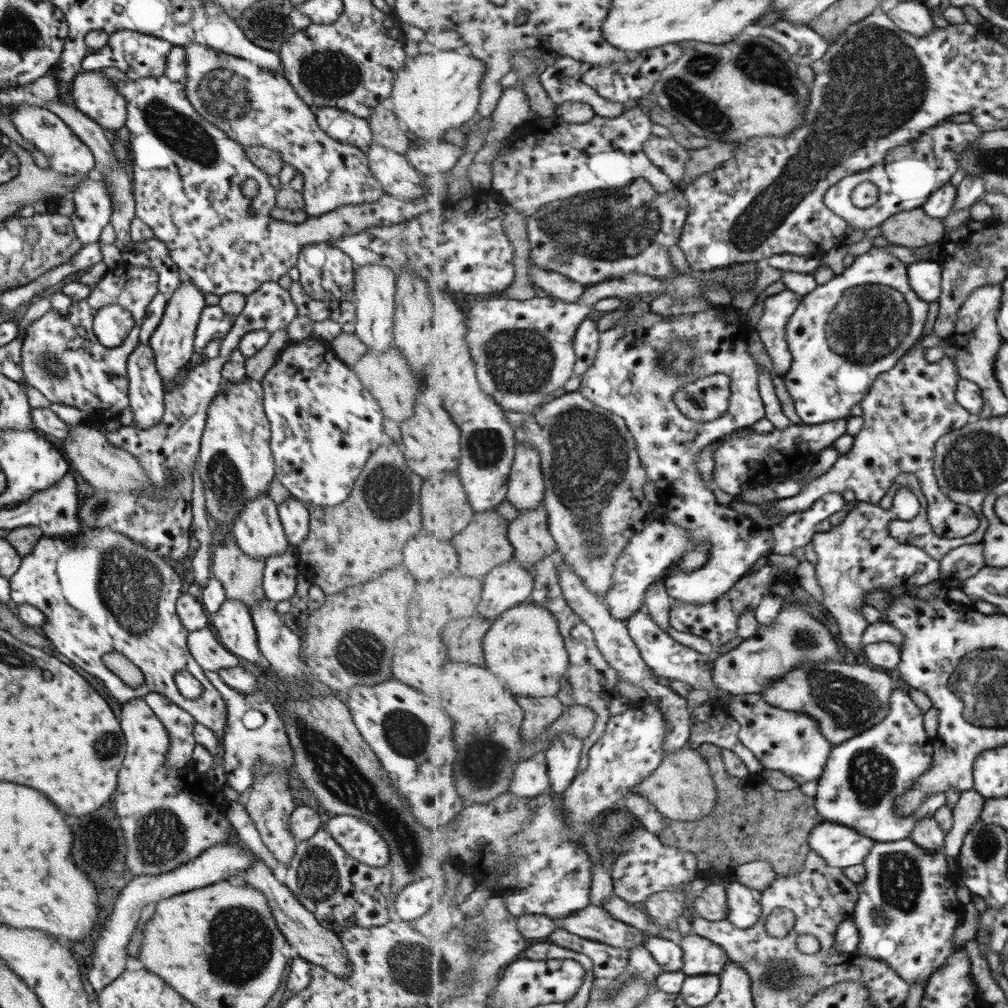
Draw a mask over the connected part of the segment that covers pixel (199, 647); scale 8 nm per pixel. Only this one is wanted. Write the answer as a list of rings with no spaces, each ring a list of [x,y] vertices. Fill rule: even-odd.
[[[207,627],[188,632],[186,645],[201,670],[216,672],[221,667],[238,667],[237,657],[217,642]]]

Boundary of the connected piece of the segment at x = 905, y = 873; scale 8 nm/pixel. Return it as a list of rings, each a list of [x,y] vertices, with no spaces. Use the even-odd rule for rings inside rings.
[[[912,839],[876,842],[864,865],[867,874],[865,881],[858,884],[860,898],[853,916],[861,933],[858,952],[862,958],[874,957],[875,960],[887,962],[909,984],[924,980],[926,988],[934,972],[939,967],[946,967],[951,956],[961,949],[954,948],[951,936],[957,924],[963,920],[965,908],[959,902],[955,882],[951,882],[949,878],[952,870],[949,870],[945,853],[929,854]]]

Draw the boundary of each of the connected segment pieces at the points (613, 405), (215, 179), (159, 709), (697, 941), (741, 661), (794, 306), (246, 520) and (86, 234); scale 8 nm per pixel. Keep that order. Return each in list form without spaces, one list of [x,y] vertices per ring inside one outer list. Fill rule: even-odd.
[[[730,305],[725,307],[711,306],[708,310],[703,312],[696,312],[695,314],[680,314],[679,316],[661,316],[656,312],[653,312],[649,309],[647,313],[641,315],[641,317],[631,317],[626,311],[626,315],[615,325],[615,328],[607,330],[600,334],[601,344],[599,344],[599,352],[597,352],[597,358],[593,362],[593,366],[585,372],[584,375],[579,376],[580,378],[580,387],[579,391],[583,394],[583,397],[586,397],[593,403],[601,407],[605,411],[613,412],[617,414],[620,418],[623,418],[626,421],[626,425],[631,431],[631,434],[635,437],[636,444],[638,445],[638,453],[641,457],[643,468],[646,468],[648,478],[656,485],[657,494],[659,495],[659,505],[663,506],[665,514],[661,517],[663,520],[669,520],[672,524],[679,525],[680,527],[685,527],[690,530],[694,541],[697,543],[708,541],[711,545],[711,554],[710,560],[707,561],[707,564],[703,568],[698,568],[693,572],[685,573],[683,571],[677,571],[672,569],[673,566],[677,565],[677,561],[672,564],[669,569],[669,575],[665,577],[665,584],[668,590],[668,593],[677,600],[681,602],[686,602],[687,604],[711,604],[717,602],[723,595],[726,595],[730,592],[731,588],[735,586],[741,580],[748,570],[760,559],[766,557],[774,550],[776,543],[773,526],[761,526],[759,522],[751,520],[751,518],[745,518],[739,512],[732,510],[729,505],[722,505],[717,500],[715,500],[715,494],[709,489],[707,481],[703,481],[703,474],[699,473],[698,469],[698,454],[711,443],[714,443],[717,440],[720,440],[723,436],[732,434],[734,431],[738,431],[743,427],[751,427],[753,424],[757,424],[762,418],[766,418],[766,405],[763,401],[762,394],[760,392],[759,386],[759,365],[753,356],[749,354],[749,346],[747,346],[748,335],[751,334],[751,330],[745,325],[737,325],[737,323],[723,323],[723,320],[727,318],[727,314],[731,316],[745,316],[746,314],[741,314],[736,309],[733,309]],[[715,374],[725,374],[727,377],[731,377],[731,390],[732,396],[730,400],[730,408],[727,410],[727,413],[724,414],[722,418],[713,421],[699,422],[693,421],[691,418],[687,417],[687,414],[683,413],[683,410],[679,409],[679,406],[675,405],[675,395],[677,395],[678,390],[685,385],[691,384],[691,382],[696,382],[697,379],[707,378],[707,376],[713,376]]]
[[[164,75],[161,76],[145,76],[138,78],[137,80],[131,80],[127,78],[125,83],[123,81],[112,81],[112,85],[119,91],[119,94],[125,99],[126,102],[126,119],[124,125],[128,130],[128,143],[129,152],[132,155],[131,163],[133,165],[132,177],[132,195],[134,198],[134,217],[138,218],[143,224],[146,224],[151,230],[152,234],[157,240],[160,240],[166,246],[169,258],[176,264],[181,270],[183,277],[189,279],[203,294],[206,292],[212,292],[217,296],[227,294],[227,292],[238,292],[241,294],[249,294],[256,288],[259,288],[261,284],[267,281],[276,281],[280,276],[283,276],[289,268],[295,266],[299,251],[306,244],[319,244],[330,242],[334,238],[340,236],[347,236],[348,233],[361,232],[368,226],[375,225],[392,225],[395,223],[401,223],[407,219],[413,218],[422,212],[428,211],[433,208],[443,208],[445,203],[452,200],[455,196],[463,192],[463,187],[459,187],[457,183],[450,180],[448,173],[433,173],[424,177],[424,185],[428,188],[428,192],[420,198],[415,200],[403,200],[399,197],[394,197],[383,193],[375,202],[367,202],[363,204],[345,205],[335,210],[326,212],[321,216],[309,217],[307,216],[303,222],[285,222],[270,217],[270,210],[274,207],[274,196],[276,195],[277,189],[272,187],[268,181],[268,175],[259,170],[254,164],[251,164],[250,160],[247,160],[245,156],[243,146],[238,142],[231,140],[229,137],[225,137],[225,133],[215,128],[215,125],[211,124],[209,120],[205,120],[199,113],[195,112],[195,109],[190,105],[190,102],[186,99],[184,93],[183,81],[172,81]],[[247,178],[253,178],[257,182],[257,194],[253,198],[247,198],[241,194],[241,182],[247,180]],[[442,184],[448,184],[448,194],[446,198],[443,198],[441,193],[433,194],[433,189],[442,189]]]
[[[158,692],[144,694],[142,699],[169,735],[164,767],[170,771],[183,768],[187,762],[191,762],[191,751],[196,743],[192,735],[193,717]]]
[[[696,933],[683,937],[680,945],[685,952],[683,972],[687,976],[721,975],[727,964],[730,963],[730,957],[719,944]]]
[[[799,601],[784,603],[779,611],[777,622],[773,626],[760,626],[755,636],[745,639],[739,648],[734,651],[718,655],[714,661],[714,681],[719,689],[729,691],[732,695],[747,695],[762,693],[772,684],[782,679],[787,673],[795,670],[804,662],[829,662],[839,658],[839,644],[831,634],[831,630],[821,624],[813,614],[809,614],[807,608]]]
[[[786,289],[764,301],[764,308],[755,328],[772,359],[774,372],[783,377],[790,372],[793,356],[787,344],[787,326],[798,310],[801,296]]]
[[[265,492],[248,500],[234,516],[231,536],[244,555],[267,559],[286,551],[288,542],[282,529],[276,504]]]
[[[97,172],[85,176],[71,190],[75,211],[69,216],[74,233],[83,245],[98,240],[101,228],[110,220],[112,200],[106,182]]]

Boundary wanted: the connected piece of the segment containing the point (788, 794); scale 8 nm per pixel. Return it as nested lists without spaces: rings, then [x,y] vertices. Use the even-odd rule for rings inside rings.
[[[705,743],[698,749],[706,761],[710,764],[710,773],[714,777],[715,784],[718,787],[718,803],[714,812],[702,820],[696,822],[681,822],[666,818],[667,830],[663,830],[663,836],[658,834],[667,845],[673,845],[683,852],[695,853],[699,857],[698,870],[715,870],[721,872],[726,868],[736,869],[739,866],[751,863],[753,861],[766,861],[773,865],[778,875],[795,875],[796,872],[803,870],[803,864],[811,853],[810,833],[814,831],[819,824],[825,822],[825,818],[819,813],[816,807],[816,798],[807,796],[800,787],[791,791],[777,791],[767,781],[759,782],[753,774],[745,778],[739,778],[728,774],[723,754],[726,751],[720,746]],[[757,852],[760,852],[766,858],[757,858]]]

